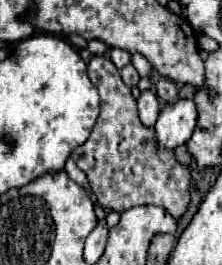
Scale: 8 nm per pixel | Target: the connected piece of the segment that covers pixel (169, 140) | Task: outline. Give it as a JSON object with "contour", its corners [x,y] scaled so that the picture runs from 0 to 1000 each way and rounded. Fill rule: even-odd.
{"contour":[[[802,374],[757,389],[703,457],[703,525],[730,555],[784,562],[811,540],[838,540],[892,449],[892,404],[874,374]]]}

